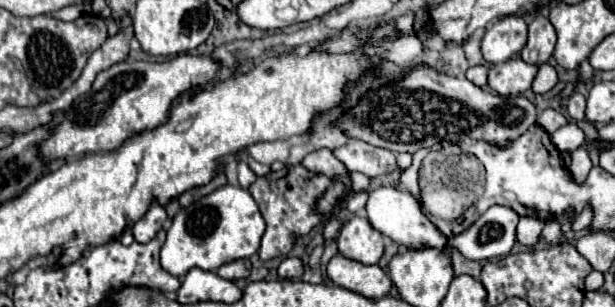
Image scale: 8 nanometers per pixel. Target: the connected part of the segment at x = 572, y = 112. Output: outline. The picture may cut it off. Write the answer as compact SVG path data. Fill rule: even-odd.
M573 92L567 100L567 112L573 120L585 120L585 96Z

